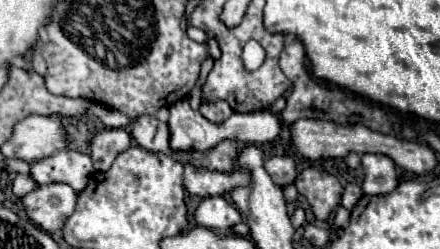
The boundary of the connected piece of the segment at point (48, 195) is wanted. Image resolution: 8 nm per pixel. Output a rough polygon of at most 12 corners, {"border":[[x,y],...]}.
{"border":[[41,184],[21,198],[27,216],[55,232],[71,216],[77,192]]}

